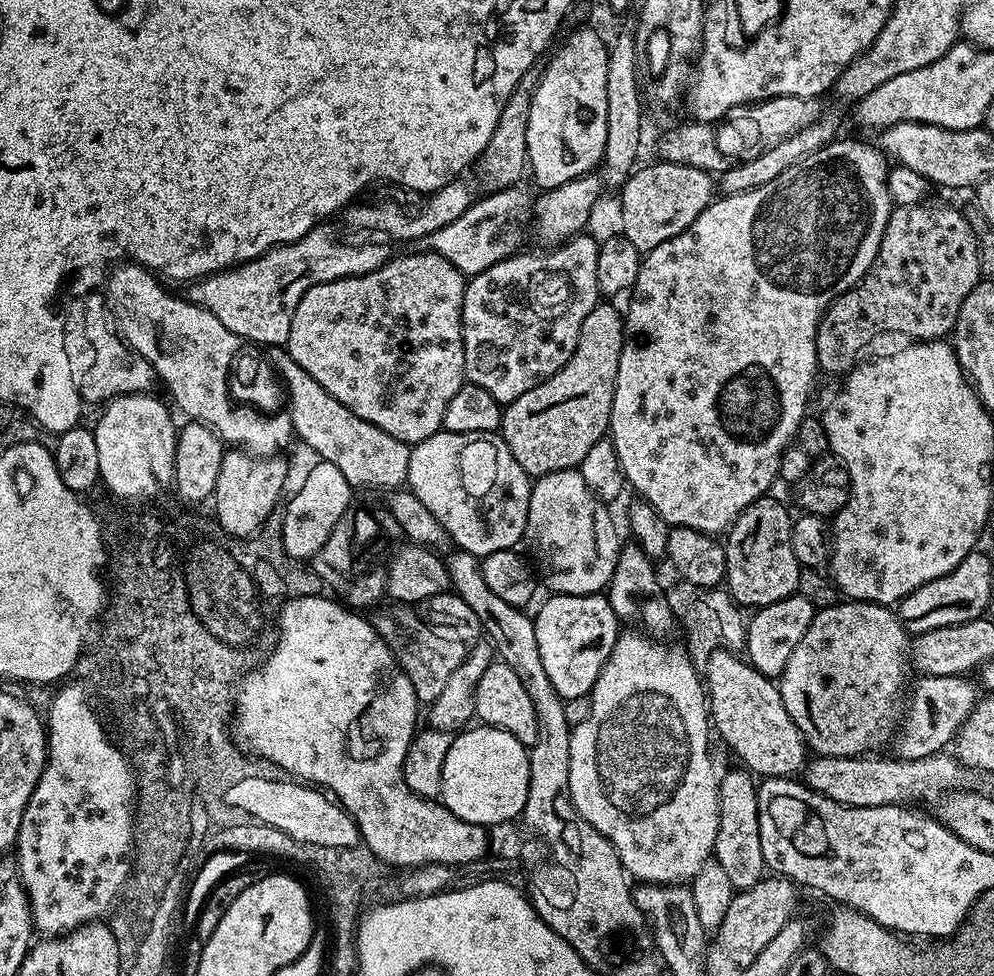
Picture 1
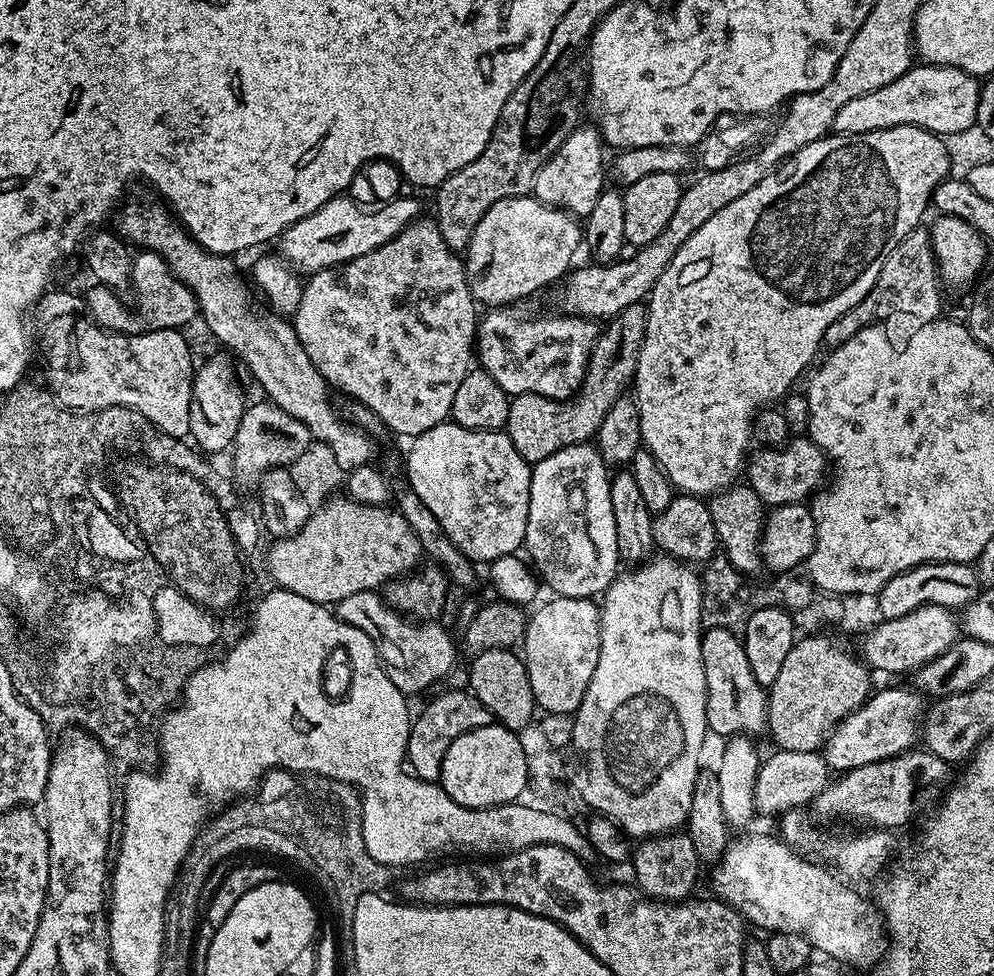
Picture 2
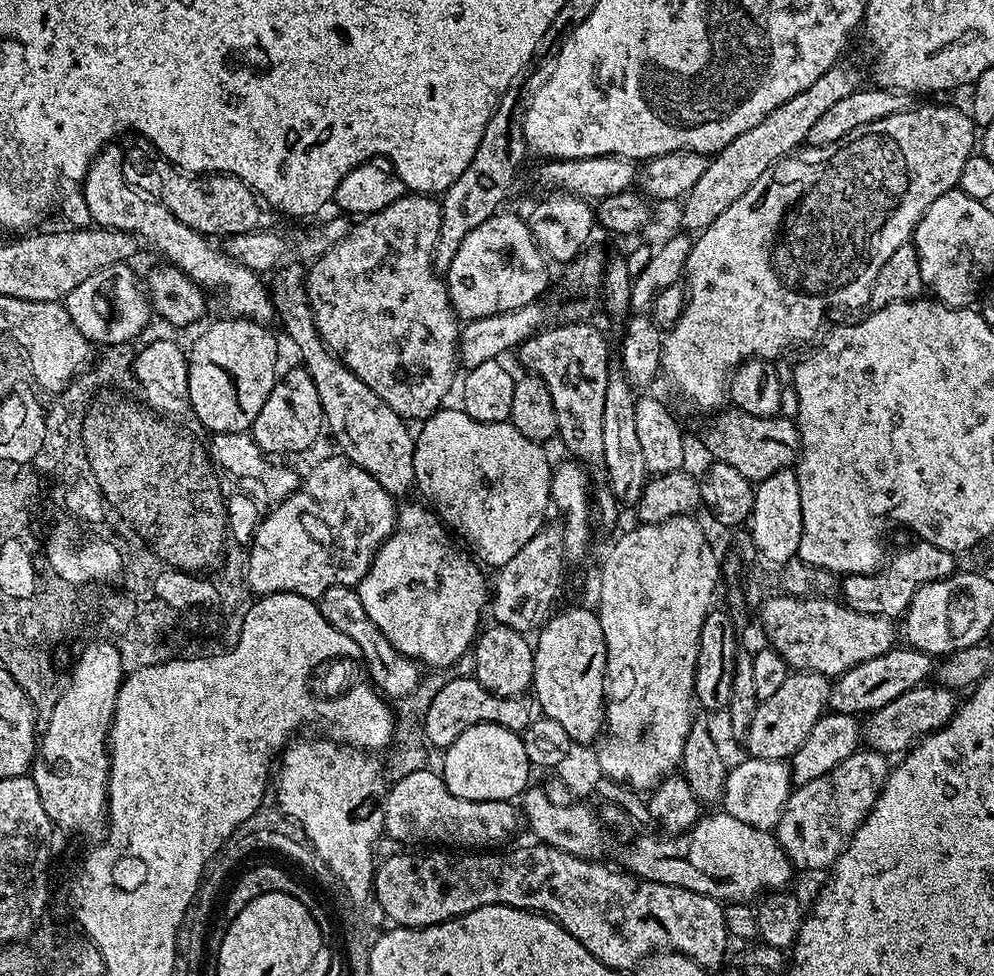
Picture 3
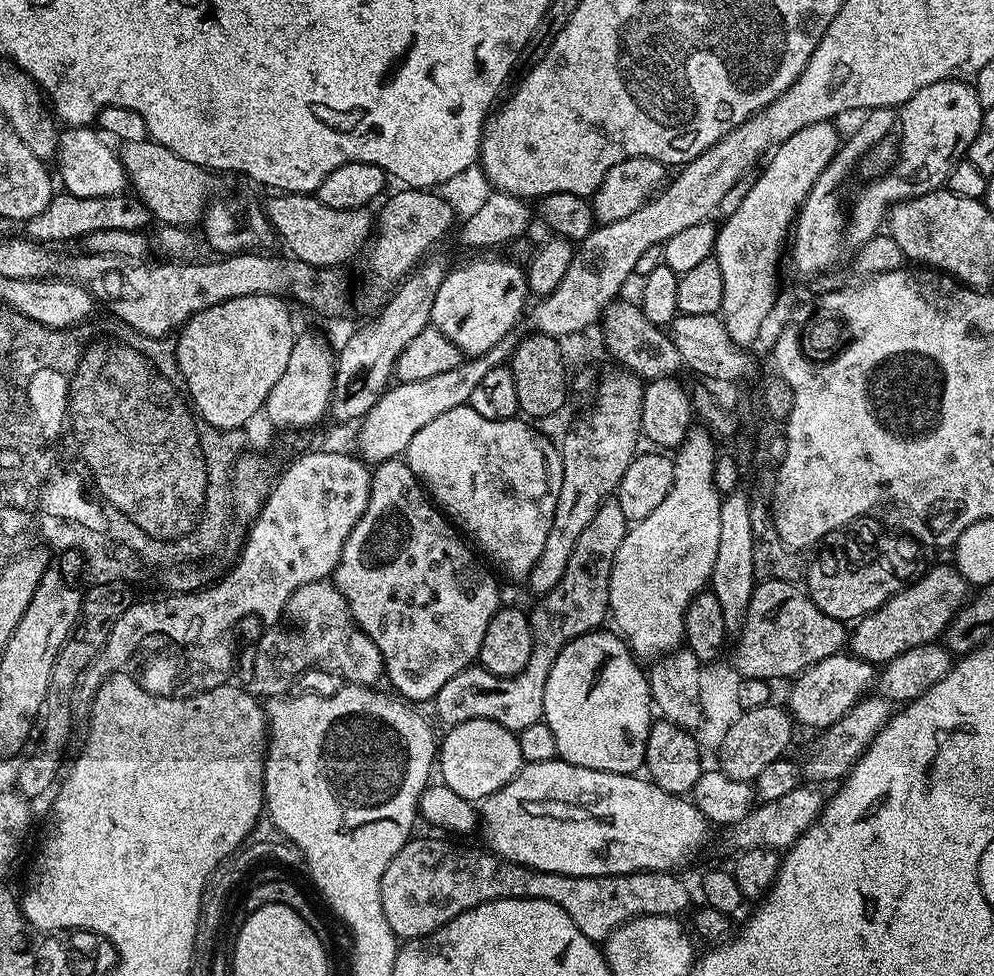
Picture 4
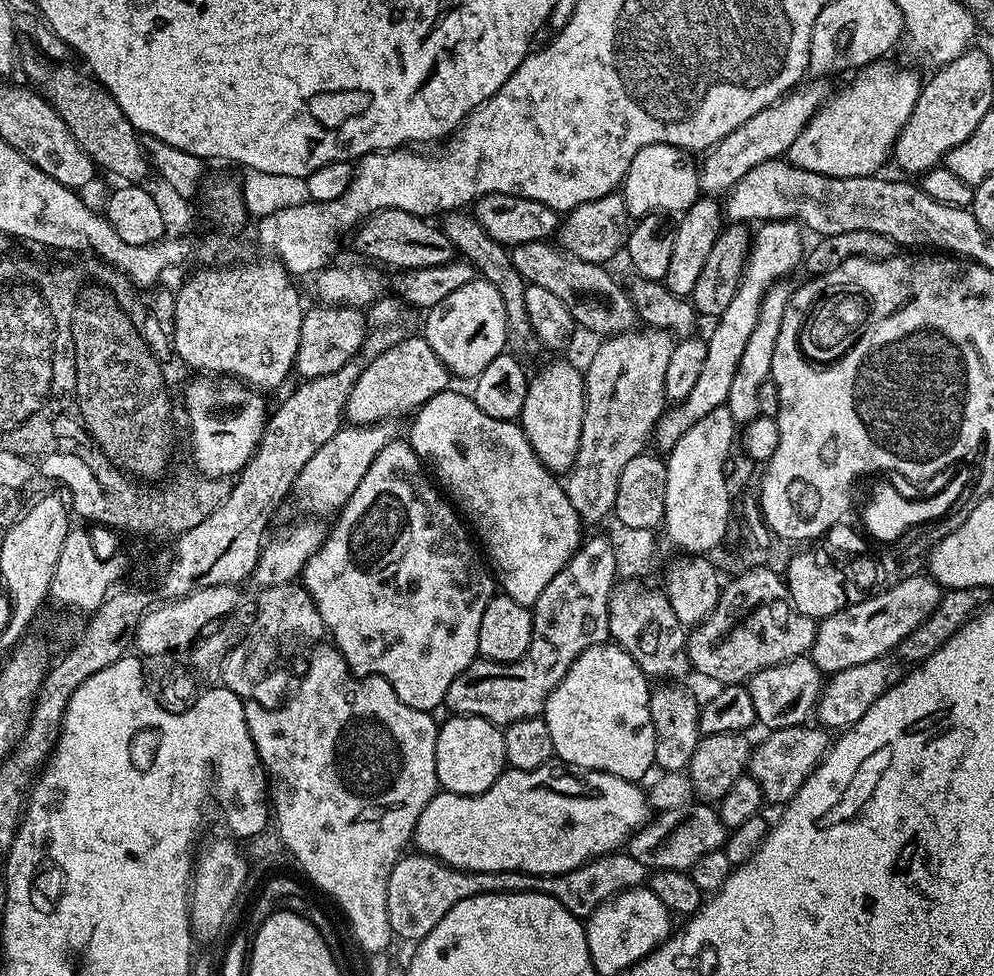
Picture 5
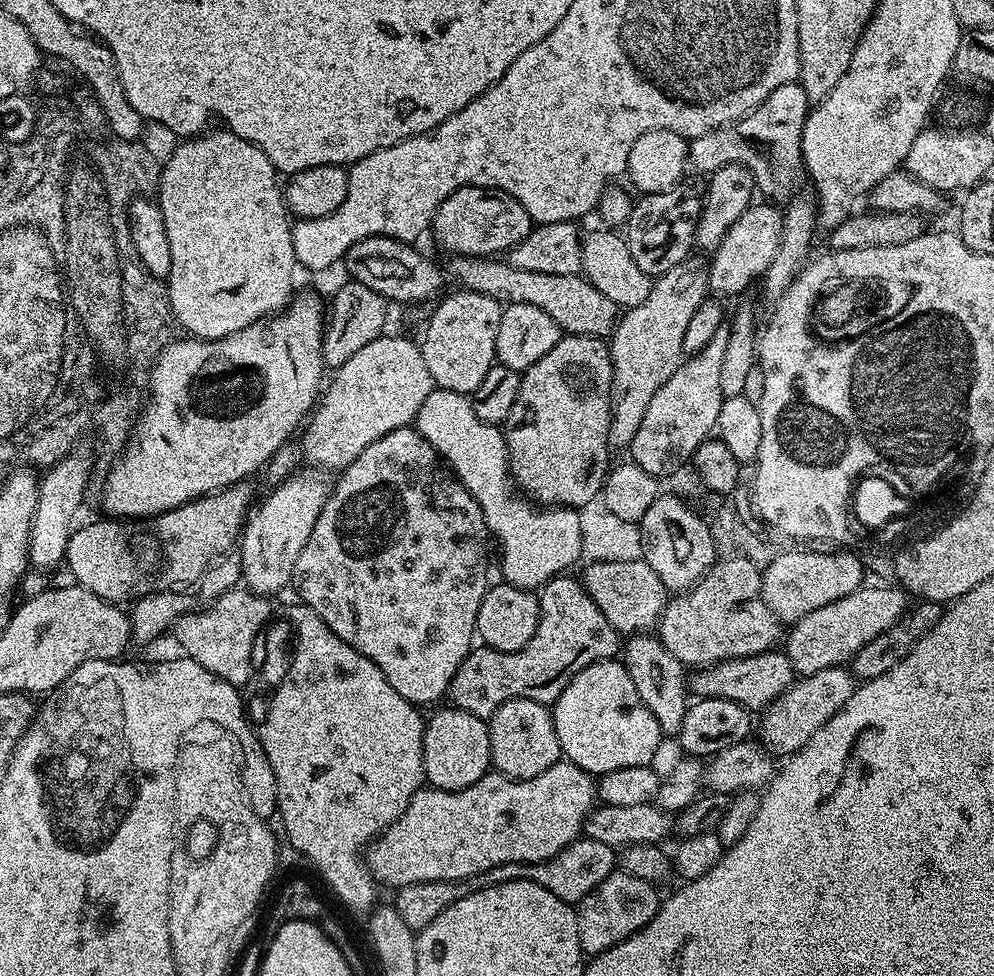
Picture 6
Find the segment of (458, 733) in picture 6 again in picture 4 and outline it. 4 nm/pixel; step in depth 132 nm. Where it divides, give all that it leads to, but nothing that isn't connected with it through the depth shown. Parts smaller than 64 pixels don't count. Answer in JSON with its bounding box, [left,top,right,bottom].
[438,720,525,802]

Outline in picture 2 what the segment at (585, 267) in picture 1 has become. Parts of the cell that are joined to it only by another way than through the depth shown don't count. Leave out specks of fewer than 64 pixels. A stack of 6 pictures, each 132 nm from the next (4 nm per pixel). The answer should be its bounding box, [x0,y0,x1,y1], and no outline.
[476,306,598,401]

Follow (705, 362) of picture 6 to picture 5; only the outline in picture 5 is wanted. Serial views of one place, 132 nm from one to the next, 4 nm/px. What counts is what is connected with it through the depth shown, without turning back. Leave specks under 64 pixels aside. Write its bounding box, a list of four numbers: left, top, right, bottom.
[654,220,806,454]

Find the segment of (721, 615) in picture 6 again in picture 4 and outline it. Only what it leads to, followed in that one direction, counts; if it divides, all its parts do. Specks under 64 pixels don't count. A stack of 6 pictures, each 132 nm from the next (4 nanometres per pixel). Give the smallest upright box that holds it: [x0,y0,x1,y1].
[730,580,846,681]

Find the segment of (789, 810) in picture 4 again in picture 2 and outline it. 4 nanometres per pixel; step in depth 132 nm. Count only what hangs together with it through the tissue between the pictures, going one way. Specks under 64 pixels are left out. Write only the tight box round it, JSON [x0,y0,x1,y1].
[810,750,950,830]

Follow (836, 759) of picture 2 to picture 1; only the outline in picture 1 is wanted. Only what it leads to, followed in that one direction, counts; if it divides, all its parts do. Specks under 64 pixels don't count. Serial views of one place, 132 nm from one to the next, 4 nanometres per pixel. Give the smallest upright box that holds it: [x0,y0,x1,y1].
[895,675,978,760]

